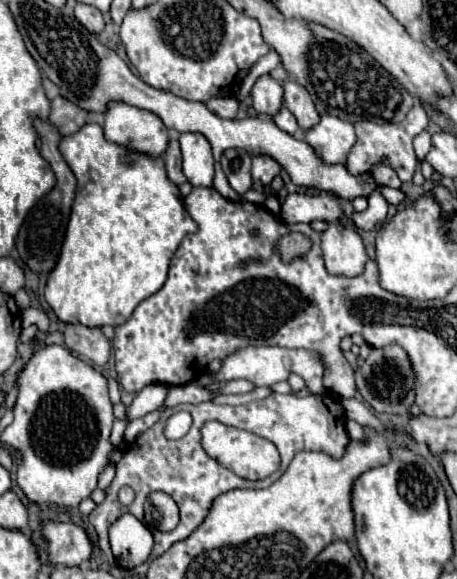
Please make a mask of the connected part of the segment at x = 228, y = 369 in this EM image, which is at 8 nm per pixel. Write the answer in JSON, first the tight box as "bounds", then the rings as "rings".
{"bounds":[196,346,324,394],"rings":[[[246,346],[246,348],[240,348],[234,354],[226,356],[216,374],[212,374],[212,376],[202,374],[196,380],[196,384],[208,386],[212,382],[230,382],[236,378],[244,378],[244,380],[250,380],[254,386],[272,386],[274,382],[282,382],[288,378],[288,374],[296,372],[304,378],[310,392],[322,394],[322,370],[324,370],[324,366],[322,366],[320,358],[316,360],[316,354],[310,354],[310,350],[290,350],[290,348],[282,348],[282,346]]]}

